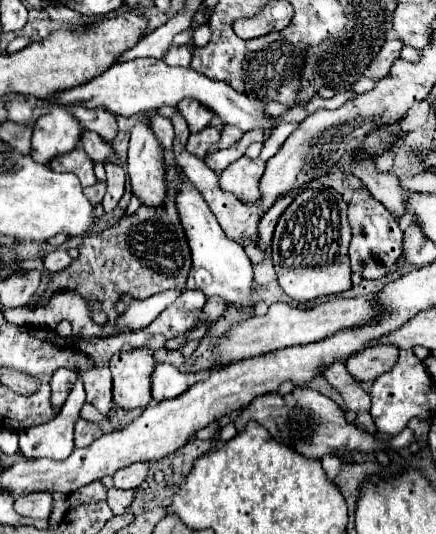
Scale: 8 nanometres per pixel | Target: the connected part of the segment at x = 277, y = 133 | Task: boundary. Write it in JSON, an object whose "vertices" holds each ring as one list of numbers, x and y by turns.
{"vertices":[[280,123,269,138,264,141,259,158,266,162,273,157,278,152,283,142,285,142,291,132,293,132,299,124,300,123]]}

